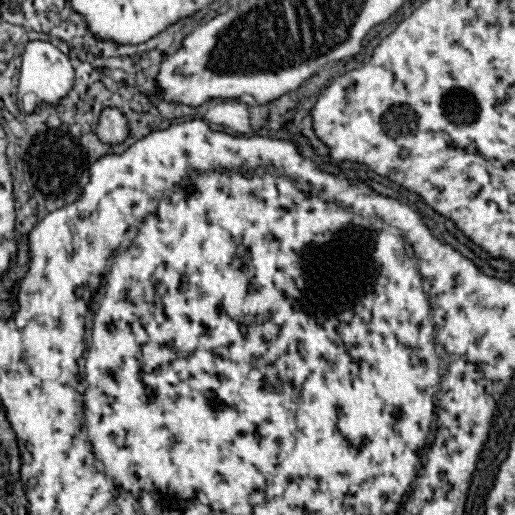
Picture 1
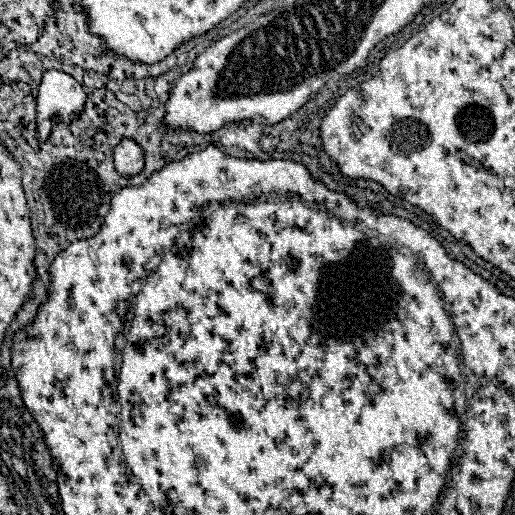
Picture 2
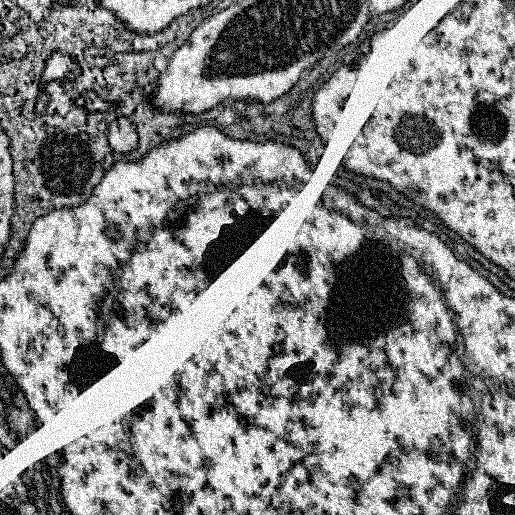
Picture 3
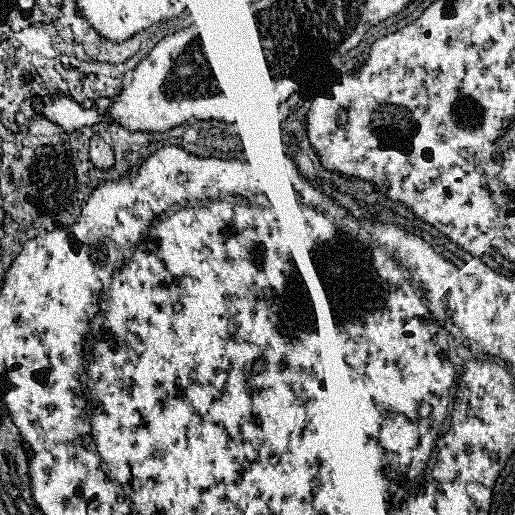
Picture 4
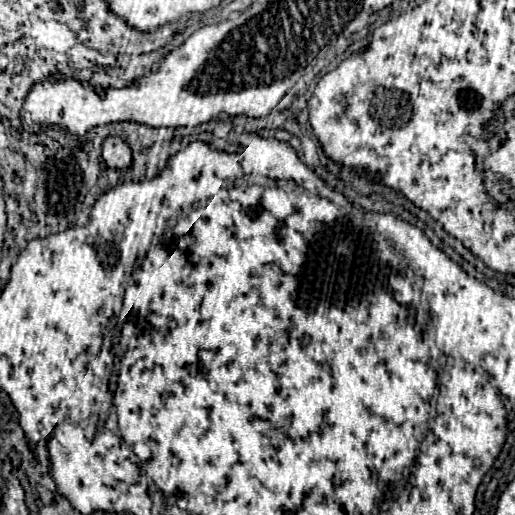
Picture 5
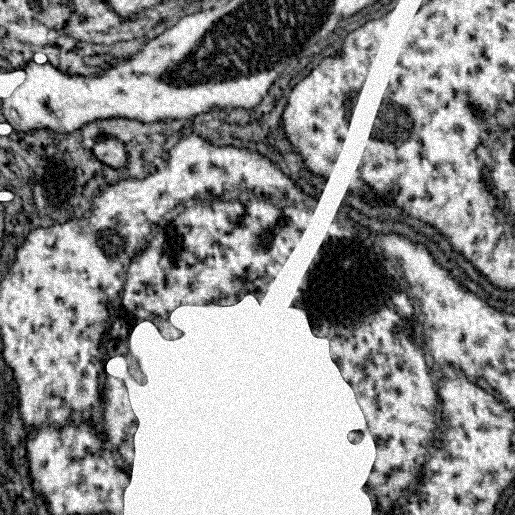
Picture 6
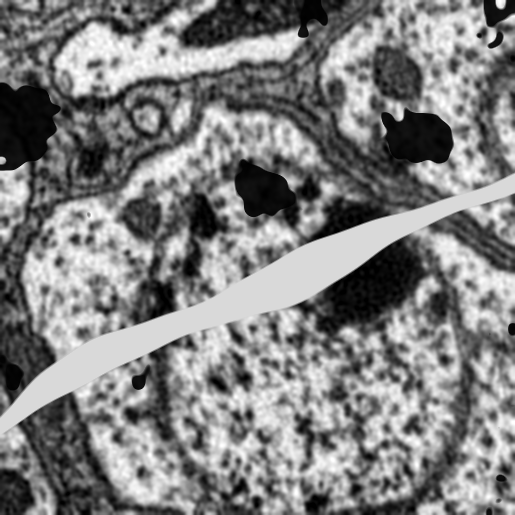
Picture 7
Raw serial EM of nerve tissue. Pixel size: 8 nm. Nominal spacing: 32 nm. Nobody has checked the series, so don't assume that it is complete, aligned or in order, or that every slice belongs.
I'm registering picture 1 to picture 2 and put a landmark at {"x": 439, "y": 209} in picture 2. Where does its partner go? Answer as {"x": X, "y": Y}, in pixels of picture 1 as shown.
{"x": 425, "y": 190}

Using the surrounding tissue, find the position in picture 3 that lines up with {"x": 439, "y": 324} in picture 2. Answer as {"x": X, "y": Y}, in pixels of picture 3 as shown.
{"x": 444, "y": 323}

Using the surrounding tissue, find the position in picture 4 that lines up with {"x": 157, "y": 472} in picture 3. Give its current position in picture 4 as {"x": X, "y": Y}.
{"x": 111, "y": 463}

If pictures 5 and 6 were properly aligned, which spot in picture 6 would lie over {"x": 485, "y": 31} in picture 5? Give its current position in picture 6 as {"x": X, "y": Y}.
{"x": 482, "y": 39}

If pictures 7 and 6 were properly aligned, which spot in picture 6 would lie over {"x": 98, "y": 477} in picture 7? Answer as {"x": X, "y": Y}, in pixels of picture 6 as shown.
{"x": 40, "y": 489}

